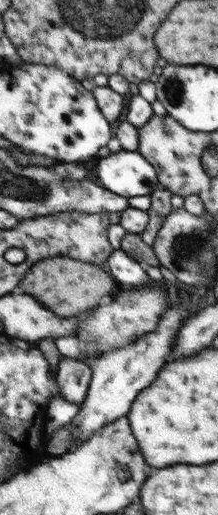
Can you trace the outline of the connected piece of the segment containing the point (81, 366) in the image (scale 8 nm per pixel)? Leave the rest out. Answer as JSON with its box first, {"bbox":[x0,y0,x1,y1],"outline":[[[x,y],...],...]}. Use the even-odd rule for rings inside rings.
{"bbox":[55,342,102,404],"outline":[[[87,342],[87,348],[82,352],[82,356],[87,358],[86,361],[61,356],[55,381],[64,400],[79,404],[88,398],[89,384],[93,378],[93,369],[89,360],[102,355],[97,352],[97,348],[91,346],[91,342]]]}

